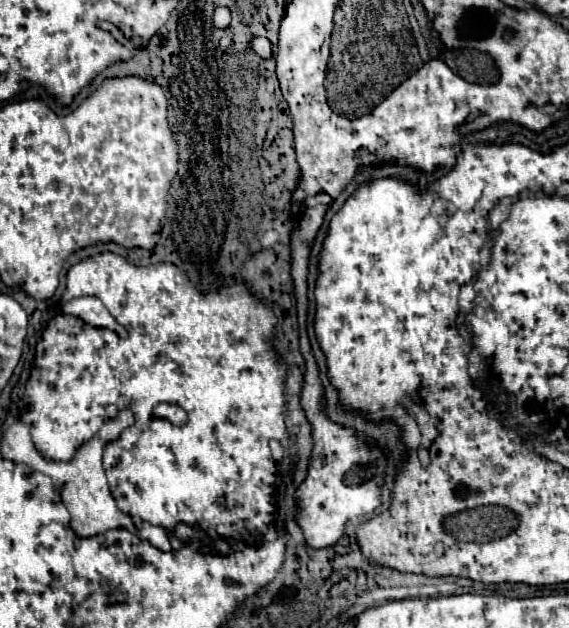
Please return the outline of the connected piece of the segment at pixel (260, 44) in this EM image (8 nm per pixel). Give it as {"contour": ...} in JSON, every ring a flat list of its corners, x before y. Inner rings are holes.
{"contour":[[256,37,256,39,254,39,254,51,256,51,260,57,264,57,264,59,270,59,270,57,272,57,272,45,270,45,270,41,264,39,264,37]]}

